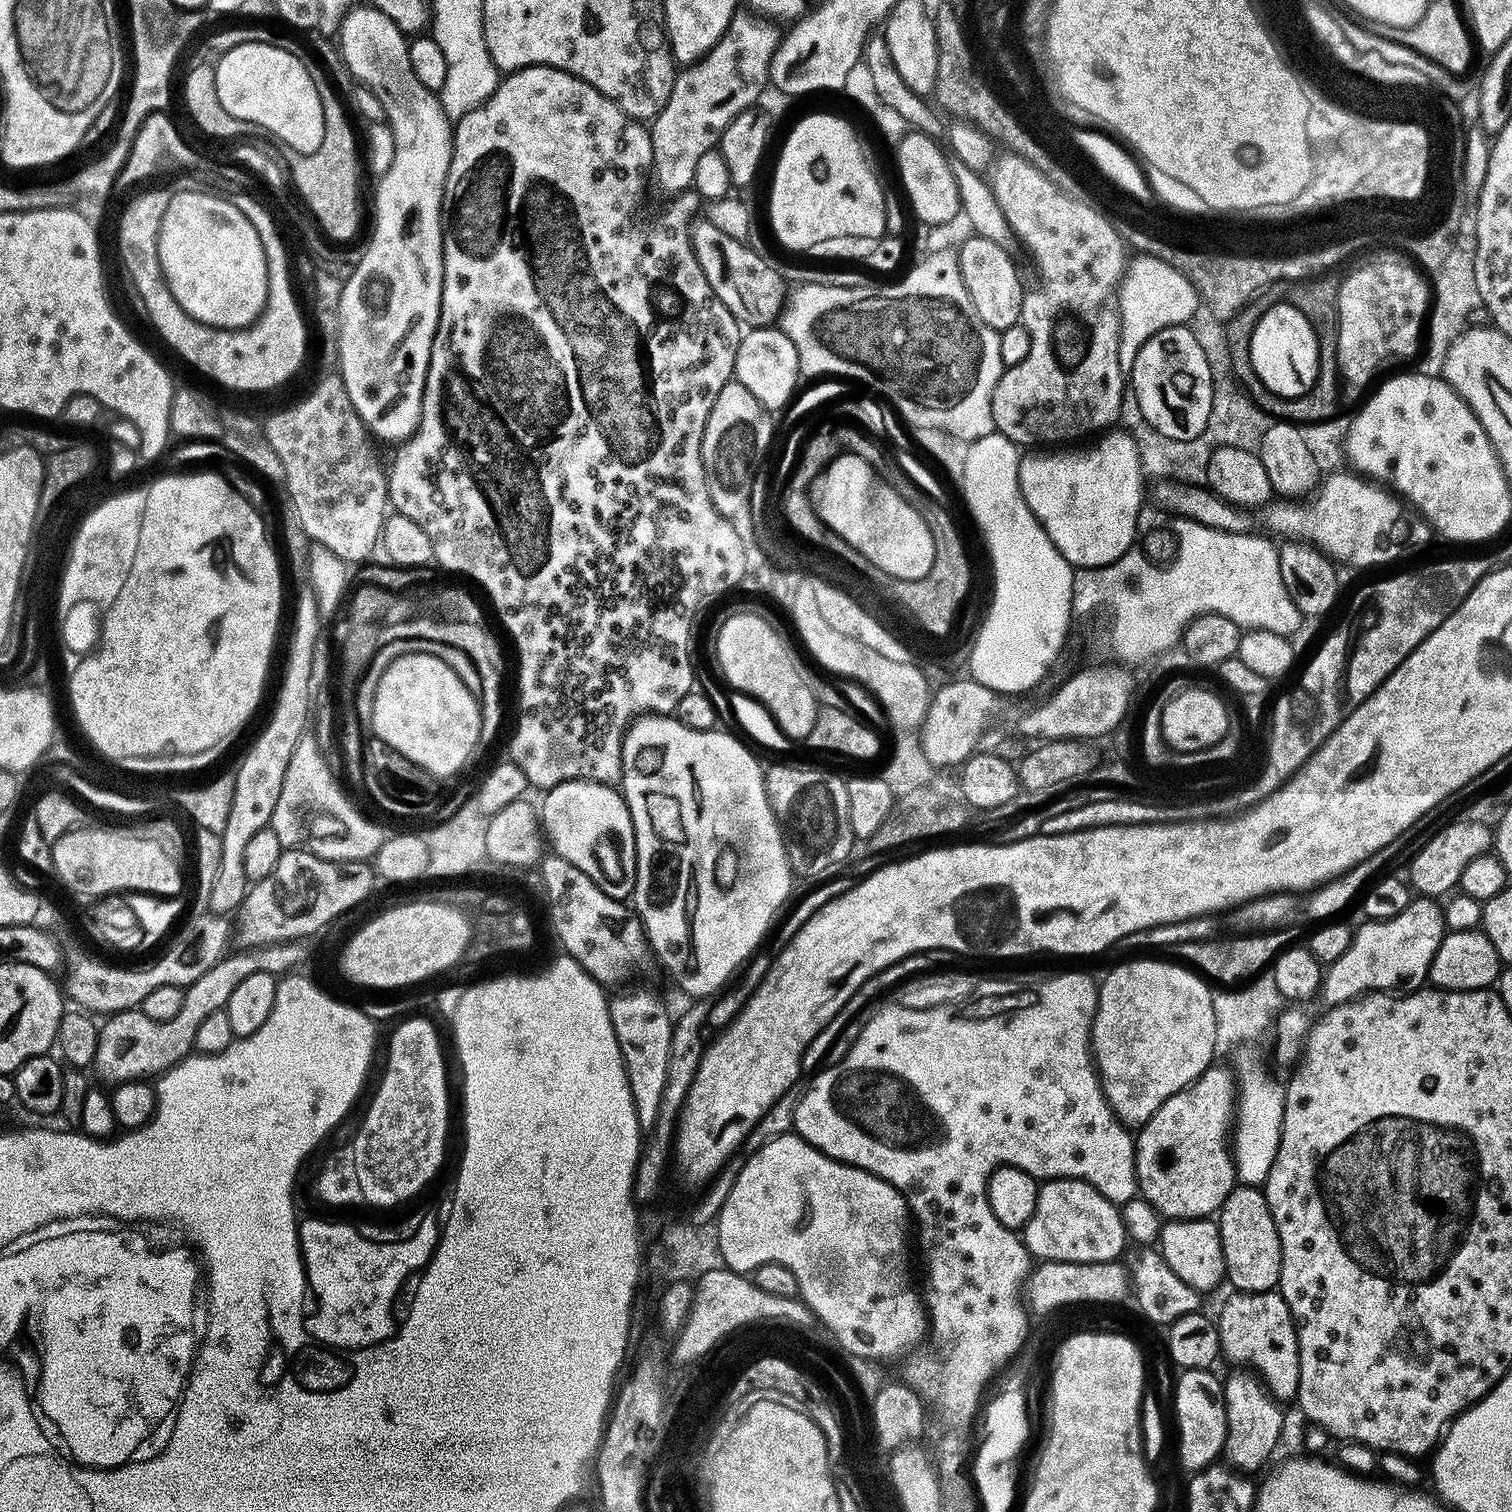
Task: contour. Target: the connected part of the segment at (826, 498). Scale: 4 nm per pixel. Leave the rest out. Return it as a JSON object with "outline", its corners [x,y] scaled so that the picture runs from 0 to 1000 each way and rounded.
{"outline":[[[563,301],[552,302],[545,309],[544,312],[537,318],[536,330],[540,337],[540,341],[548,349],[551,349],[565,364],[571,367],[572,371],[577,376],[586,377],[591,382],[606,384],[615,377],[618,372],[618,356],[612,339],[602,331],[597,330],[585,316],[581,314],[570,303]]]}

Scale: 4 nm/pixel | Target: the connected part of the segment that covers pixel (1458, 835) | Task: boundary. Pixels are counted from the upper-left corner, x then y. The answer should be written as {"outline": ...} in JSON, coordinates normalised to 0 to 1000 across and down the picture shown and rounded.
{"outline":[[[966,542],[964,545],[958,545],[953,550],[950,550],[939,561],[939,564],[934,569],[934,575],[932,575],[931,581],[933,587],[942,594],[952,594],[954,590],[958,590],[960,587],[962,588],[967,581],[967,575],[975,570],[975,567],[982,565],[987,560],[988,550],[986,547],[983,548],[981,545],[978,545],[976,542]]]}

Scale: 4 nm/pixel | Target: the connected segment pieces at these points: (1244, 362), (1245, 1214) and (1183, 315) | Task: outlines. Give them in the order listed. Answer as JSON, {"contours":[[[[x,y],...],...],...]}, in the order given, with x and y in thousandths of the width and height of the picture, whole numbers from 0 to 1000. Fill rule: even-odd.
{"contours":[[[[880,180],[868,185],[843,187],[840,190],[836,190],[833,196],[828,198],[819,208],[810,212],[811,226],[817,250],[828,266],[843,278],[851,278],[862,282],[884,276],[885,263],[886,264],[886,248],[884,242],[886,212],[884,208],[884,197],[886,196],[886,187],[887,183],[884,181]],[[843,195],[847,198],[850,197],[852,201],[856,202],[862,208],[867,214],[872,226],[872,247],[870,250],[870,254],[863,261],[860,261],[855,265],[847,263],[840,259],[832,250],[831,245],[829,245],[829,237],[827,237],[827,224],[829,216],[839,203],[837,200],[839,200]],[[872,266],[877,266],[877,267],[872,267]]],[[[818,784],[806,802],[812,849],[819,854],[840,854],[847,849],[848,824],[840,798],[831,784]]],[[[751,168],[748,170],[745,182],[741,187],[741,241],[745,247],[750,245],[750,237],[753,231],[766,218],[785,215],[791,203],[794,202],[790,189],[776,176],[769,173],[769,171]]]]}

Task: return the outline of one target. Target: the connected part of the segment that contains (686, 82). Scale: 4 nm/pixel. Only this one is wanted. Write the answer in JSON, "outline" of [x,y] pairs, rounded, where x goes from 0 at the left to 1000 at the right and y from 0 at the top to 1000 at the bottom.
{"outline":[[[488,7],[484,11],[483,17],[478,21],[478,25],[472,31],[459,43],[450,46],[444,60],[444,63],[440,70],[431,81],[431,96],[433,104],[431,105],[431,116],[435,122],[441,128],[446,128],[458,124],[459,112],[464,102],[472,100],[476,96],[477,89],[488,75],[498,71],[503,63],[505,58],[509,58],[509,42],[517,24],[509,13],[502,11],[499,9]]]}

